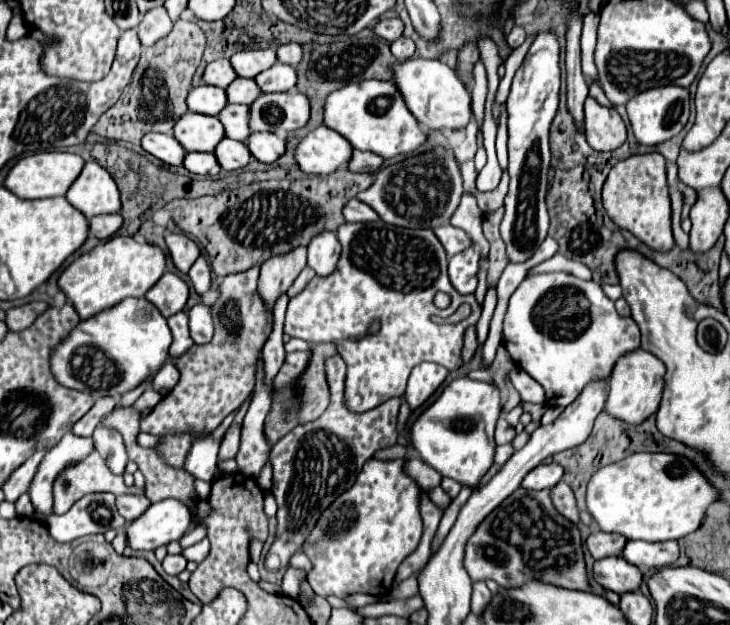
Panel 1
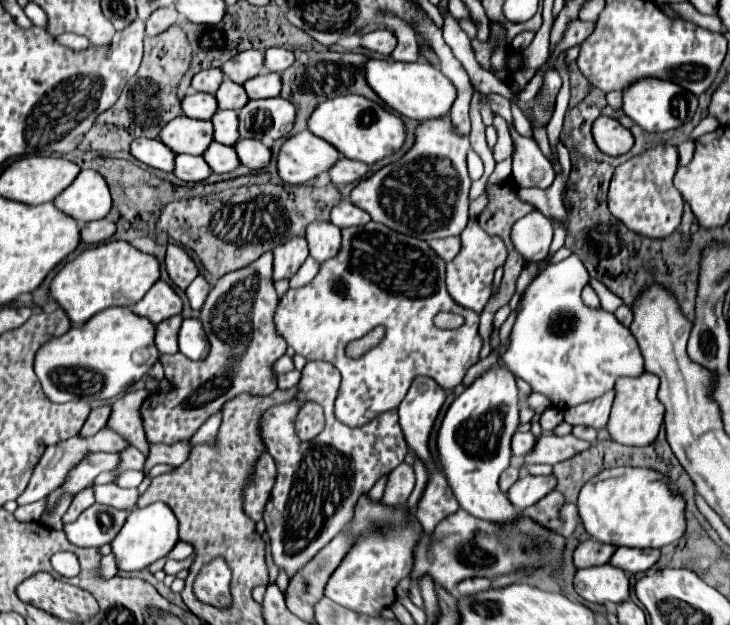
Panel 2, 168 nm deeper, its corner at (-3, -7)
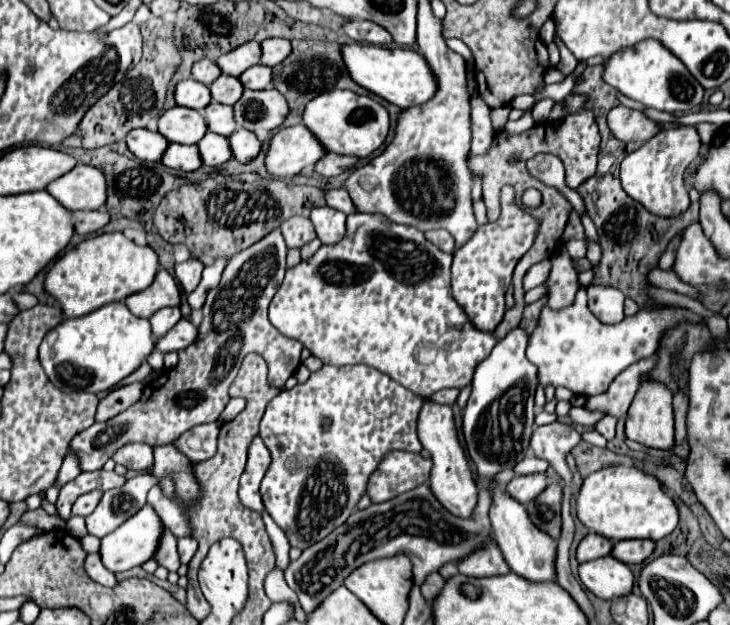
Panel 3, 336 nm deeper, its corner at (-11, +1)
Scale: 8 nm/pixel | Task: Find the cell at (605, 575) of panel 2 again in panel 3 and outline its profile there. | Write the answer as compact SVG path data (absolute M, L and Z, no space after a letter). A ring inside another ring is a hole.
M613 556L583 562L579 566L579 578L597 598L611 600L629 594L633 588L633 572L627 564Z

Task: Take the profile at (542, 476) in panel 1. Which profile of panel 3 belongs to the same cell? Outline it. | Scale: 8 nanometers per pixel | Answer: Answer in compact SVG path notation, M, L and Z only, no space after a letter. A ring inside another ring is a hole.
M529 474L529 476L515 476L507 486L505 492L517 500L519 504L531 502L535 496L539 496L547 486L545 474Z

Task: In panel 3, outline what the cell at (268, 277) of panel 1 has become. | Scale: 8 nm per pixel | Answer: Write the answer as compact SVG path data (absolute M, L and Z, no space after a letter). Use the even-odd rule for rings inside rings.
M291 216L281 224L281 232L285 236L285 242L289 248L301 248L303 244L311 242L315 238L315 228L309 218L303 216Z

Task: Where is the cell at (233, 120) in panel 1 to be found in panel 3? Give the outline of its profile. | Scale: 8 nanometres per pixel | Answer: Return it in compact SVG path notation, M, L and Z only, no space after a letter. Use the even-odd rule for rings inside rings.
M211 102L205 110L203 110L207 128L215 134L221 136L229 136L235 130L235 120L231 116L231 106L223 106L223 104L215 104Z

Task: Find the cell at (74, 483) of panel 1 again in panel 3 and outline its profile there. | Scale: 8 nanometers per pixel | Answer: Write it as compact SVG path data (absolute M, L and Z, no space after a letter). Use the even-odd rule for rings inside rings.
M99 490L79 496L79 500L73 504L73 516L89 516L97 508L101 496L103 496L103 492L99 492Z

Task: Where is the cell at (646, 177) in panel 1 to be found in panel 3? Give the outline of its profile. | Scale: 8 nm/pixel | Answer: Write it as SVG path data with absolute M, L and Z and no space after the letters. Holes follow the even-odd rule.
M679 126L671 130L661 130L649 142L645 142L639 150L631 152L621 162L621 184L623 190L639 200L649 212L657 216L677 216L689 208L689 192L683 182L683 174L687 166L699 158L701 138L695 126Z

